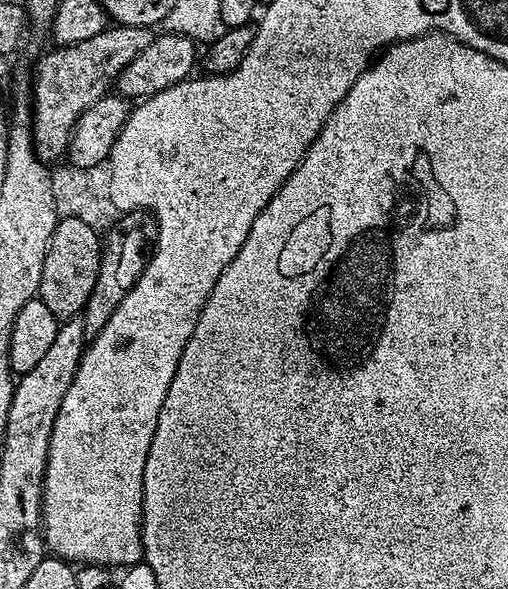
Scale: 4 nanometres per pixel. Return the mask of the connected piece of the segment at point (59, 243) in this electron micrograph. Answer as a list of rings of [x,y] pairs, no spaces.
[[[60,218],[54,228],[54,236],[50,236],[50,248],[46,252],[46,260],[42,264],[42,280],[38,296],[50,312],[58,320],[77,317],[83,311],[86,300],[90,300],[90,292],[94,292],[94,280],[98,280],[101,235],[90,224],[82,224],[82,220]]]

